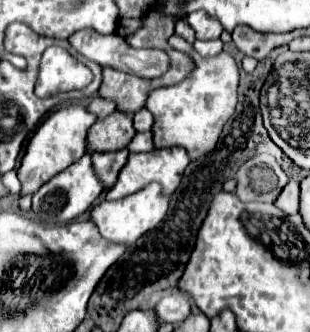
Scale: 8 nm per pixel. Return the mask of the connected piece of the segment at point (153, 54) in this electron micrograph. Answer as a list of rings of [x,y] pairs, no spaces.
[[[78,30],[68,40],[78,54],[82,54],[92,62],[98,62],[100,66],[112,66],[140,78],[156,78],[164,74],[164,70],[168,70],[168,54],[164,54],[162,50],[136,50],[124,46],[124,38],[118,34],[98,34],[94,30]]]

